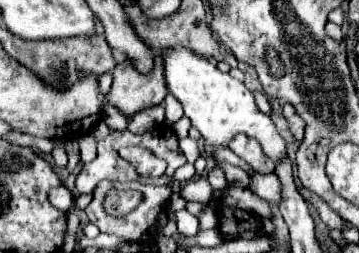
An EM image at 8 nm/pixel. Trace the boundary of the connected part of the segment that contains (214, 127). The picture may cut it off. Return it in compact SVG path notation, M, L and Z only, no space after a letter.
M186 48L164 50L164 72L166 72L168 90L184 106L184 116L188 116L192 120L192 126L202 134L206 156L212 158L216 166L222 168L228 184L238 186L238 183L249 182L248 177L246 179L248 174L244 170L228 162L220 162L216 158L216 150L220 146L228 146L236 134L255 138L261 146L264 146L264 152L274 162L280 162L287 155L286 141L276 130L270 116L258 110L252 92L242 82L234 80L230 74L220 72L214 64L202 60L200 56L196 56Z

